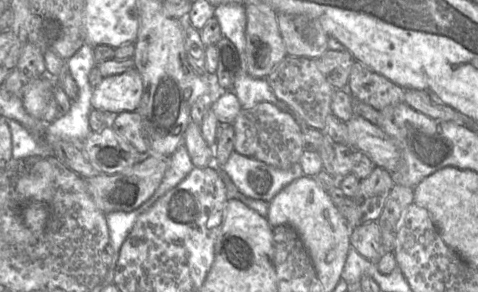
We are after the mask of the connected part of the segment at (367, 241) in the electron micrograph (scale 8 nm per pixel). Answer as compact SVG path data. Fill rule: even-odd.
M377 221L367 222L352 228L350 244L361 256L371 262L377 263L385 253L381 241L381 230Z

